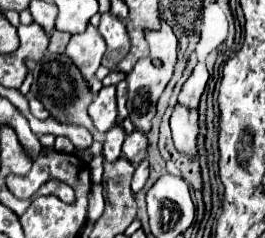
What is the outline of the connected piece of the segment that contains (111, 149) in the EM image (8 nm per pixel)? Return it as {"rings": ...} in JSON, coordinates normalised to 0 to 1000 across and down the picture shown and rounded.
{"rings":[[[430,525],[430,534],[400,559],[400,584],[392,584],[392,634],[385,634],[385,651],[392,651],[400,676],[438,676],[438,668],[453,660],[468,576],[475,576],[475,559],[468,559],[460,525]]]}

